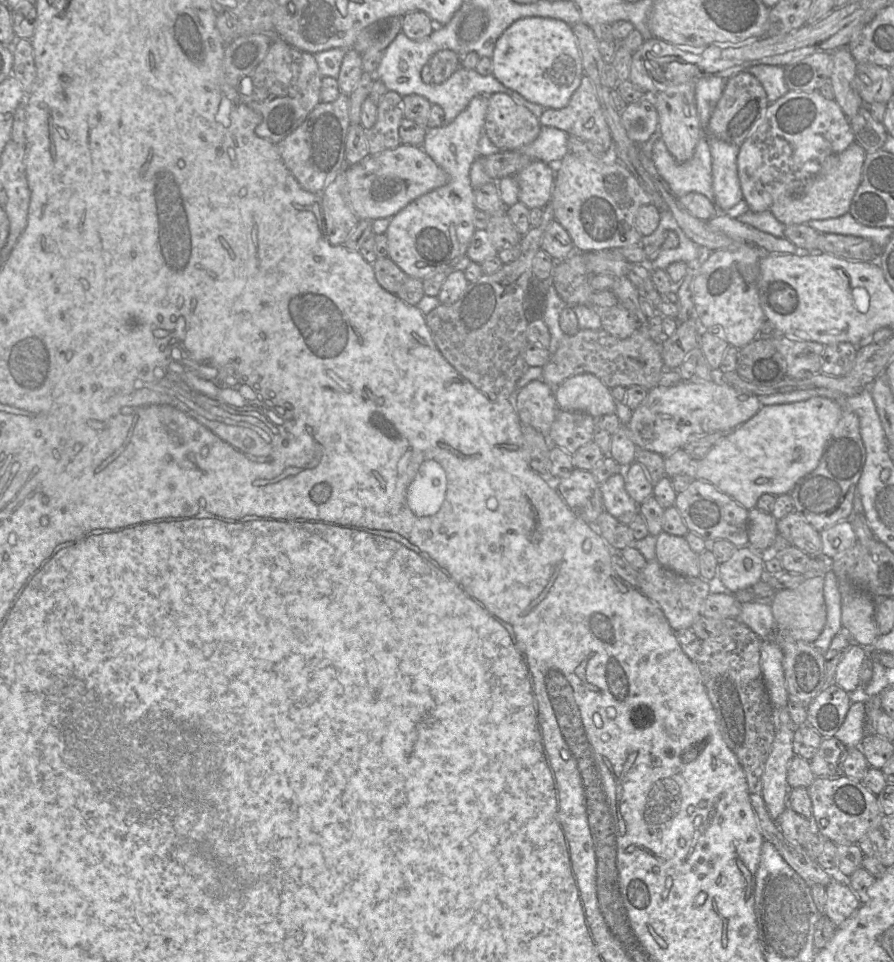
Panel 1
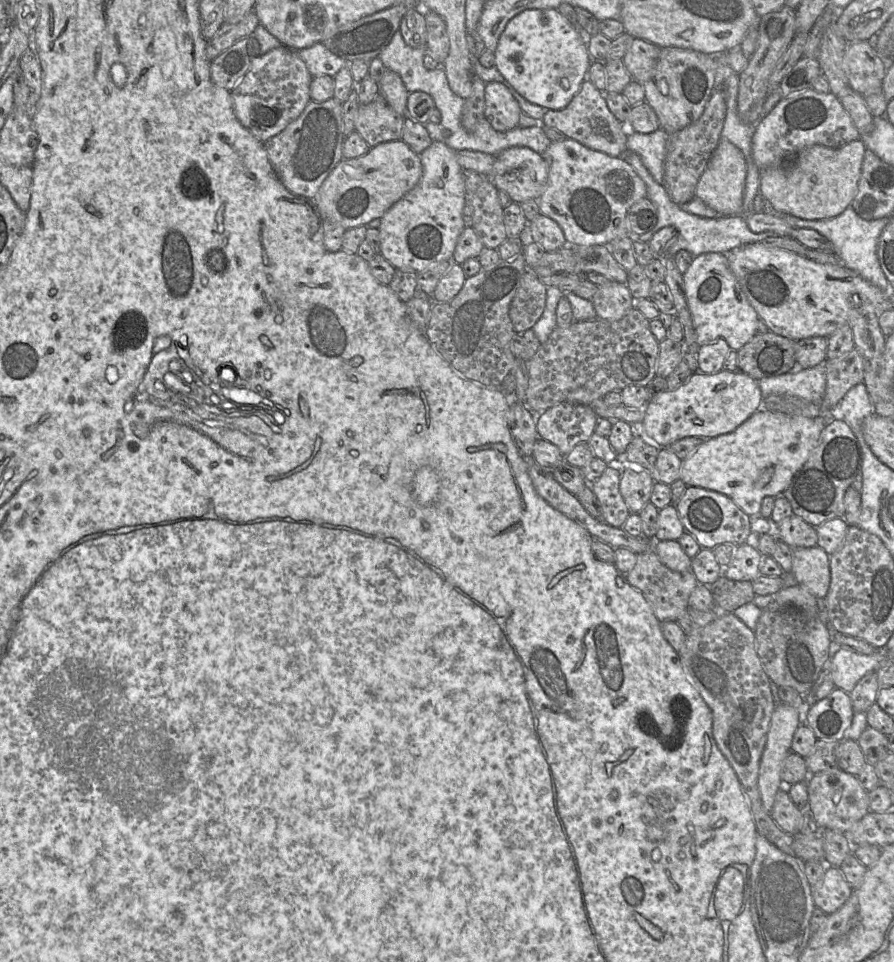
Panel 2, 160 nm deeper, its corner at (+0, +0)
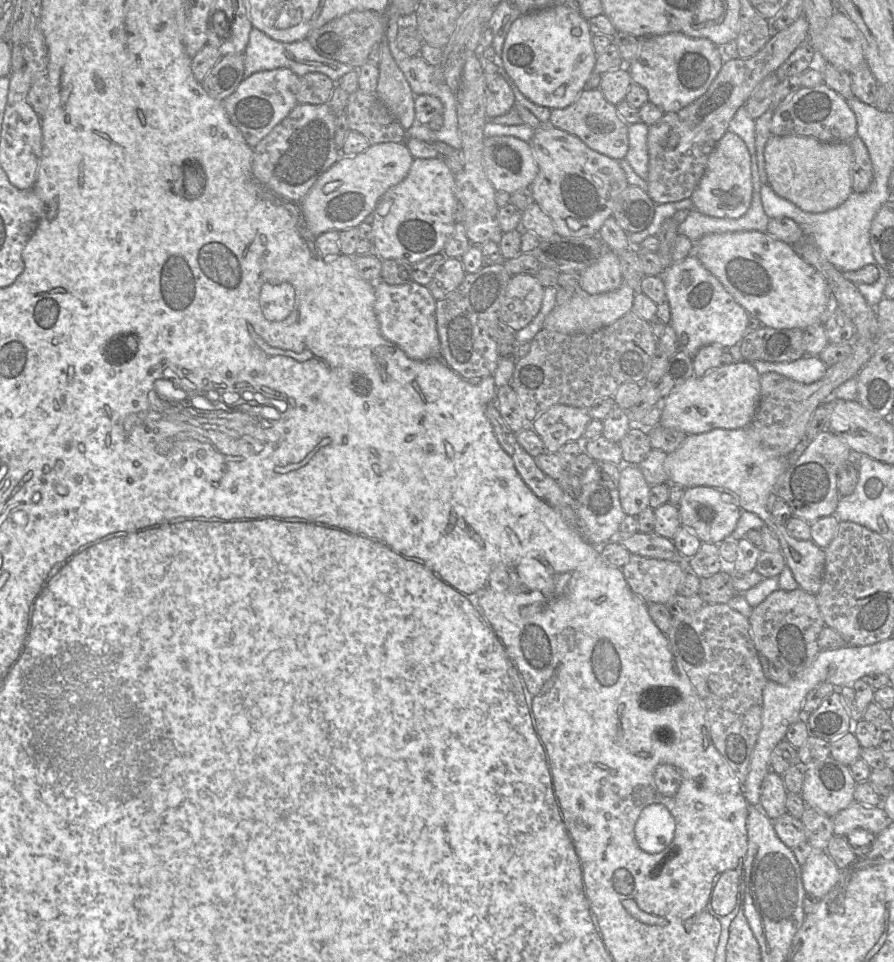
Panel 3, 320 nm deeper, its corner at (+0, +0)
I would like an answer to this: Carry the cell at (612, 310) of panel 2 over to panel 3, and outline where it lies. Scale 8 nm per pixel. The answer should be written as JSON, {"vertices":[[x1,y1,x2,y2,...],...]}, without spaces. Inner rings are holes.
{"vertices":[[609,248,594,264,579,274,580,288,590,295,616,290,624,282,619,254]]}

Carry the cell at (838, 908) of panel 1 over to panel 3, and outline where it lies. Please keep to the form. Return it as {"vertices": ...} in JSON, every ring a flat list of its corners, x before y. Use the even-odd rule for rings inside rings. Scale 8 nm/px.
{"vertices":[[814,850,802,865,802,881,807,894,825,897,839,882,842,871,826,850]]}

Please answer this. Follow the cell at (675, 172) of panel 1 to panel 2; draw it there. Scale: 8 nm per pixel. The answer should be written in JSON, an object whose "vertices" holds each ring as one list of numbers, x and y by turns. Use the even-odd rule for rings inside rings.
{"vertices":[[663,129,648,134,629,131,627,153,636,153,654,180,663,185,666,143,669,134]]}

